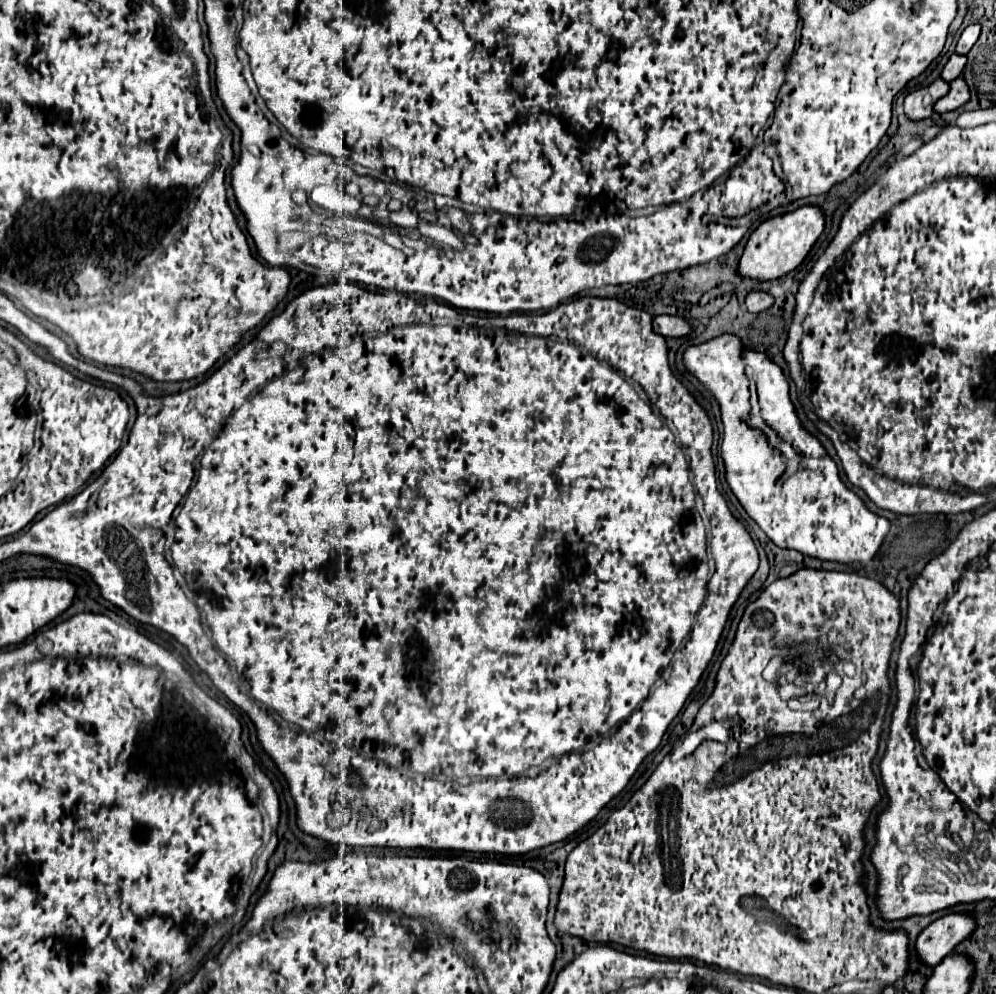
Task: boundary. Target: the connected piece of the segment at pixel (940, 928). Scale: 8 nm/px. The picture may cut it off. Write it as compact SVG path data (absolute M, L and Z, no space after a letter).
M950 912L938 920L934 920L930 926L926 926L918 940L916 950L924 964L936 966L946 958L954 948L968 938L976 930L976 922L972 922L972 912Z

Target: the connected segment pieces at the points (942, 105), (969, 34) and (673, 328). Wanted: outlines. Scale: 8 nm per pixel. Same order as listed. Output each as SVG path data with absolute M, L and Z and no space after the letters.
M960 76L960 78L956 78L956 82L950 82L950 92L934 104L934 110L938 114L944 114L944 112L964 106L968 100L970 100L970 90L968 90L966 80Z
M970 24L964 28L960 40L958 40L958 46L956 46L956 54L968 54L970 48L976 44L980 36L980 24Z
M660 314L652 318L652 328L662 334L662 336L686 336L690 332L690 326L686 320L678 318L678 316L668 316L668 314Z

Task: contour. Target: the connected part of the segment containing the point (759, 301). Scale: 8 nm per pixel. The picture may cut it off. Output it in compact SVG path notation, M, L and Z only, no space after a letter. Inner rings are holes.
M752 290L746 296L746 308L748 312L762 312L774 304L774 298L768 292L762 290Z

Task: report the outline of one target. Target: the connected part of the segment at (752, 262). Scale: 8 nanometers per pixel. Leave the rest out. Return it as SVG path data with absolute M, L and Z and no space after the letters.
M802 206L792 212L764 220L752 232L744 248L738 272L744 278L754 278L754 280L774 280L788 274L790 270L802 264L802 260L808 256L808 252L824 232L824 228L826 228L826 216L820 206Z

